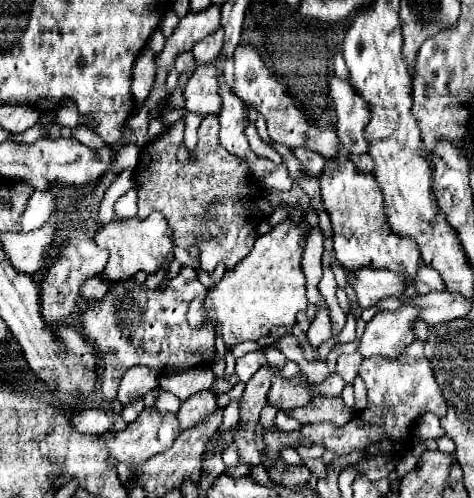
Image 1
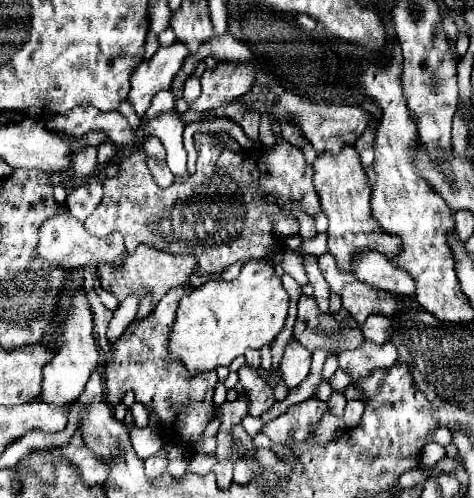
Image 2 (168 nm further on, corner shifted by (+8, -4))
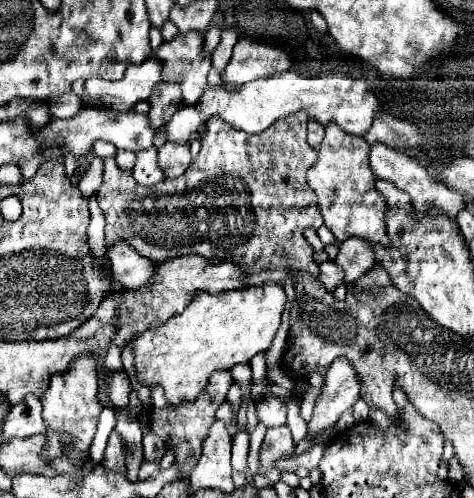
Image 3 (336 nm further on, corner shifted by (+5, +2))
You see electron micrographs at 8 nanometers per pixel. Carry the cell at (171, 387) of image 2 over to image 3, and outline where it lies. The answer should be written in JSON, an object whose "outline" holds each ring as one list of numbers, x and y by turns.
{"outline":[[215,372,215,376,211,376,211,384,207,384,207,388,203,390,203,396,199,396,199,400,195,400,191,404,179,404,179,406,167,404,167,400,163,398,163,388,159,388,159,386,151,388,151,398,153,398,151,430,163,438,163,442,169,450,173,450,175,464,181,468,179,478,189,478,193,466,197,464,197,458,199,458,197,454,201,452,205,434,207,434,209,426,215,422,215,412,225,402,225,396,227,396,231,384,233,384,231,372]]}

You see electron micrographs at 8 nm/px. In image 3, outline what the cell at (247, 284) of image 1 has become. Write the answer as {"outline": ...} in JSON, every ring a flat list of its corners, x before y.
{"outline":[[279,284,249,286,219,296,199,292,183,314,171,316,165,324,133,336,137,380,145,386,161,386,169,404,177,406,197,400,213,372,231,370,235,364,249,364,255,354,271,346,285,302,285,290]]}

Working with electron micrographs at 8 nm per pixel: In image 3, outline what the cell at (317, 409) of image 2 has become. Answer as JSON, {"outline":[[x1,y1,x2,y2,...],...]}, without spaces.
{"outline":[[287,426,267,428,265,440,263,440,261,450,259,450,261,470,267,472,267,470,275,468,275,462,283,456,291,456,293,450,295,450,295,444,291,440,291,432,289,432]]}

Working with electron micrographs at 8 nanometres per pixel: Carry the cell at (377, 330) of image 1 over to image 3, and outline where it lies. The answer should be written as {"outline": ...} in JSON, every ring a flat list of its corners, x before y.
{"outline":[[347,358,335,360,325,374,325,384,319,392,319,400,315,402,313,416,307,422,307,432,319,434,321,430,335,426,339,416,359,398,361,394,357,372]]}

